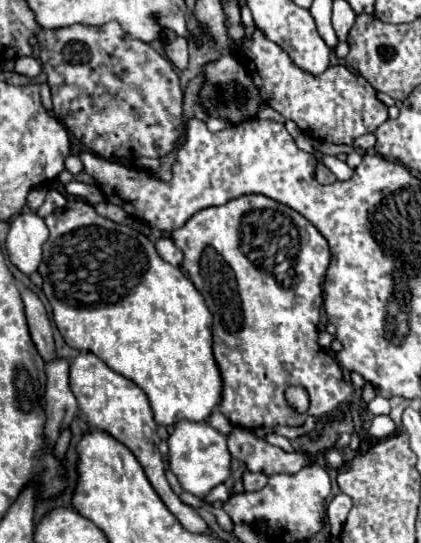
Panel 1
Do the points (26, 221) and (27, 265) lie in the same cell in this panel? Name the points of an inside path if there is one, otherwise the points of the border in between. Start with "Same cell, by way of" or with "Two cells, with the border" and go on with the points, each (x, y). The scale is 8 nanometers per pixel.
Same cell, by way of (32, 244)

